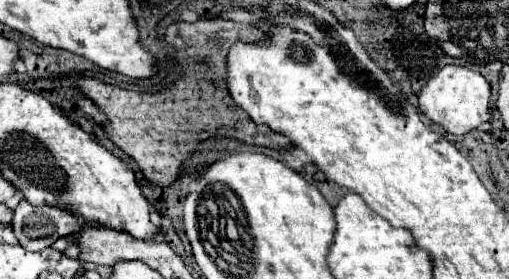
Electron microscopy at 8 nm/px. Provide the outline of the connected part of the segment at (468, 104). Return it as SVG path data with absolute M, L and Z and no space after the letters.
M445 65L443 69L439 69L423 85L423 89L417 93L417 97L419 97L419 109L423 111L423 115L427 115L433 123L441 125L445 131L449 131L453 135L469 133L491 119L489 83L485 81L485 77L481 73L461 67L461 65Z

